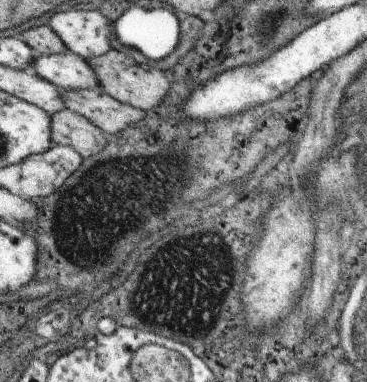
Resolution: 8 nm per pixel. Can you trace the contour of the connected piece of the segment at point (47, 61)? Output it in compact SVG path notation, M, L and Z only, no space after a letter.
M65 53L37 55L30 65L40 77L64 91L93 90L100 80L93 67L78 54Z

